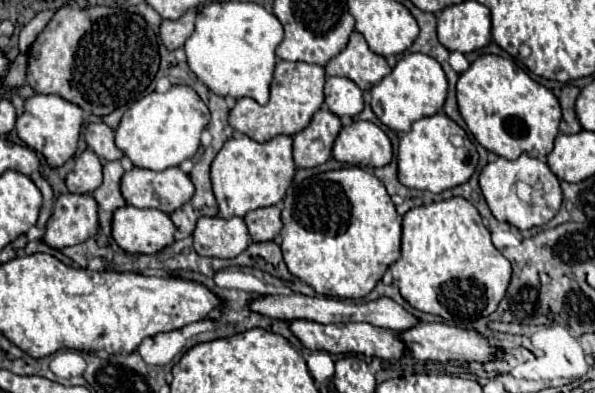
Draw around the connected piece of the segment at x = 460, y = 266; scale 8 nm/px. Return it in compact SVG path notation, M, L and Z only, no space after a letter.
M464 198L412 208L402 220L402 256L390 266L394 284L410 306L468 326L498 308L510 282L510 262L494 248L478 210Z

